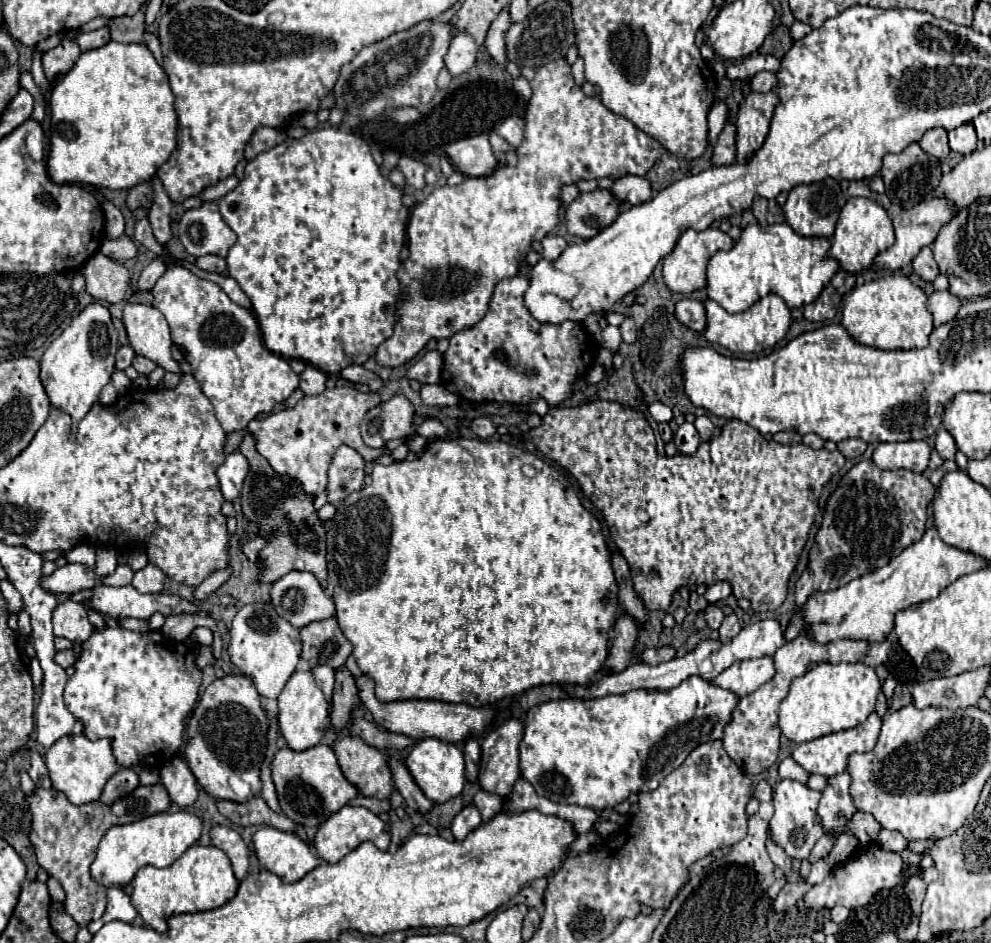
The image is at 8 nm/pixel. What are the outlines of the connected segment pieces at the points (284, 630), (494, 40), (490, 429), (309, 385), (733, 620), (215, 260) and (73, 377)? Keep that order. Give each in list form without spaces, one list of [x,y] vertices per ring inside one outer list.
[[[251,603],[237,611],[231,625],[229,657],[231,663],[247,677],[251,677],[255,689],[263,697],[277,699],[287,679],[295,673],[301,659],[301,641],[299,631],[277,615],[271,603]]]
[[[503,9],[497,19],[491,23],[489,27],[489,33],[487,33],[487,39],[485,39],[485,47],[487,51],[491,51],[491,55],[495,57],[497,63],[505,63],[505,57],[503,57],[503,51],[505,51],[505,33],[511,25],[511,17],[509,17],[509,9]]]
[[[475,417],[475,419],[471,421],[471,431],[473,431],[477,437],[481,437],[481,439],[489,439],[489,437],[495,435],[497,427],[493,425],[493,421],[491,421],[489,417]]]
[[[307,365],[305,371],[299,375],[301,383],[299,383],[299,389],[305,393],[305,395],[319,395],[325,391],[325,381],[327,381],[327,375],[313,367],[313,365]]]
[[[729,613],[729,615],[723,619],[721,627],[719,627],[719,639],[721,639],[721,641],[731,641],[731,637],[735,637],[739,631],[741,631],[741,625],[739,625],[737,615],[735,615],[735,613]]]
[[[203,255],[197,259],[197,267],[203,269],[203,271],[209,271],[209,273],[225,273],[227,271],[227,263],[223,257],[219,255]]]
[[[97,301],[87,305],[79,315],[75,315],[69,327],[43,353],[41,381],[51,399],[51,405],[71,415],[71,439],[77,433],[79,421],[89,413],[93,403],[99,399],[101,389],[109,383],[111,373],[115,371],[115,353],[117,329],[111,323],[109,309]]]

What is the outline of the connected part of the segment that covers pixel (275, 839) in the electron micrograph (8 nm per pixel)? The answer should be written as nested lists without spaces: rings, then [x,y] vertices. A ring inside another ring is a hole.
[[[261,827],[253,835],[253,849],[261,869],[275,873],[283,883],[295,883],[319,865],[303,839],[275,827]]]

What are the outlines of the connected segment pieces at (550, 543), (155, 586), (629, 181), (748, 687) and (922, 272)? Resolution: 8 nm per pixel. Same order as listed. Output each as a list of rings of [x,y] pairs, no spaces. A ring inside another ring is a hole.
[[[457,437],[429,441],[415,461],[395,461],[391,465],[375,463],[371,477],[371,485],[365,485],[361,491],[355,491],[341,501],[335,517],[327,521],[327,561],[341,631],[353,645],[353,657],[361,671],[375,681],[375,695],[379,701],[437,699],[481,707],[495,705],[531,687],[547,683],[587,685],[595,679],[595,673],[607,659],[607,633],[621,615],[617,599],[619,589],[613,577],[605,539],[601,535],[601,525],[595,515],[581,505],[565,475],[537,455],[521,451],[509,443]],[[525,469],[531,469],[533,475],[527,475]]]
[[[153,563],[139,569],[131,581],[131,585],[135,585],[135,589],[139,589],[141,593],[161,593],[163,583],[165,583],[165,573]]]
[[[625,175],[611,187],[613,195],[627,205],[641,205],[651,199],[651,183],[639,175]]]
[[[761,657],[751,661],[737,661],[735,665],[719,673],[711,683],[733,691],[737,697],[745,697],[763,683],[767,683],[773,675],[775,675],[775,665],[771,657]]]
[[[923,247],[911,265],[913,265],[913,273],[917,273],[925,281],[935,281],[935,277],[939,275],[939,267],[933,259],[931,247]]]

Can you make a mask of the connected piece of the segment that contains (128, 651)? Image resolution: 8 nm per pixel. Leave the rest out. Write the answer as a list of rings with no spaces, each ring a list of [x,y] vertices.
[[[107,627],[95,631],[85,643],[75,673],[65,687],[65,703],[71,713],[83,721],[87,739],[107,737],[113,747],[113,755],[121,767],[155,767],[161,769],[169,763],[183,745],[185,719],[195,705],[201,685],[201,671],[195,665],[195,653],[173,639],[167,639],[161,631],[135,633],[123,627]]]

